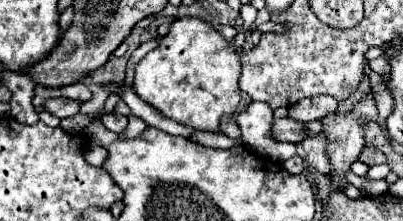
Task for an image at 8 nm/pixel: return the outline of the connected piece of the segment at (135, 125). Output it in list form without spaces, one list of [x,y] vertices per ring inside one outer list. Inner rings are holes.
[[[130,116],[130,124],[128,124],[128,128],[124,130],[124,136],[128,136],[128,138],[138,138],[144,130],[146,130],[146,122],[140,120],[140,118],[136,118],[136,116]]]

